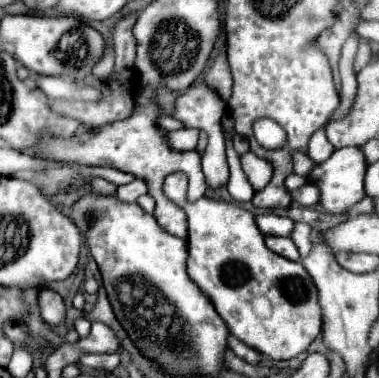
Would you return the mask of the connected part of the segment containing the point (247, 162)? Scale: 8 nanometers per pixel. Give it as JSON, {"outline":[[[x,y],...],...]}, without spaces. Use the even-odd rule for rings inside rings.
{"outline":[[[246,152],[242,156],[242,168],[244,168],[248,180],[252,182],[254,190],[262,190],[270,182],[272,172],[274,172],[272,164],[264,158],[258,158],[254,152]]]}

